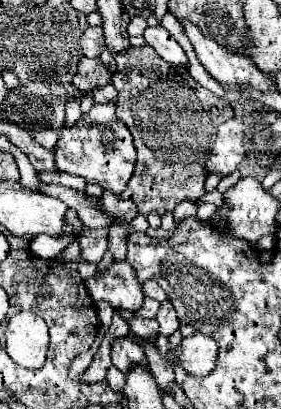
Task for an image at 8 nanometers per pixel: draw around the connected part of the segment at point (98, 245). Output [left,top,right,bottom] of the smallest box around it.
[79,229,107,263]

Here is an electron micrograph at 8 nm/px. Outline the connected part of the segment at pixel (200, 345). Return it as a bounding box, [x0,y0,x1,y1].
[179,333,217,377]

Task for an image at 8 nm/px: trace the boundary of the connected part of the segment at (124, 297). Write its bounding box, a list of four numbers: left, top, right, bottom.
[85,259,143,313]

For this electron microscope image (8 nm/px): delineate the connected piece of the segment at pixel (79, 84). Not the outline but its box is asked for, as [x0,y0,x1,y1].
[73,57,111,95]

